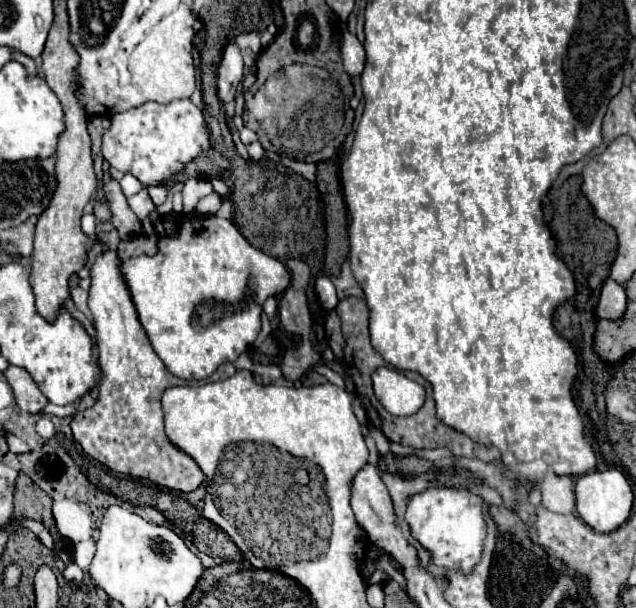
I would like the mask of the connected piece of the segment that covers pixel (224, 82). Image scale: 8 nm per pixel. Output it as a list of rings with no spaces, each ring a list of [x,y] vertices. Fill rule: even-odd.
[[[234,40],[228,42],[228,46],[224,48],[220,66],[218,66],[218,96],[220,100],[226,104],[230,100],[234,100],[238,86],[242,84],[242,54],[240,48]]]

